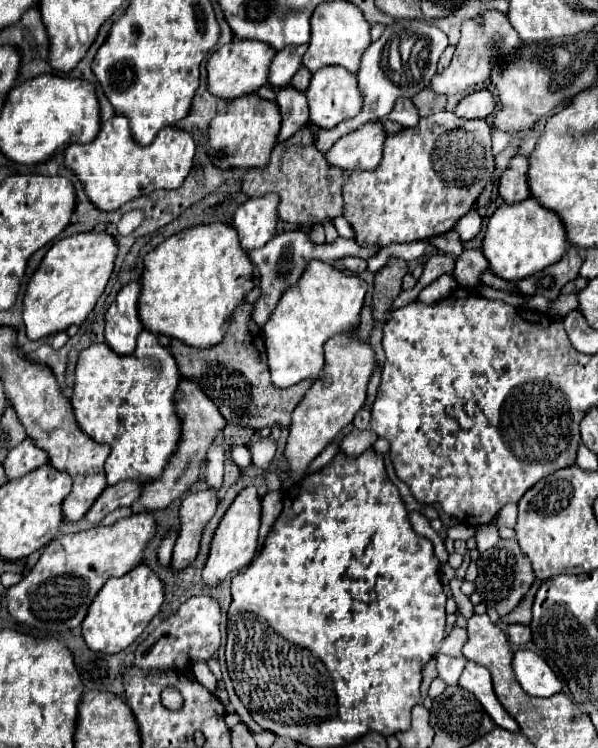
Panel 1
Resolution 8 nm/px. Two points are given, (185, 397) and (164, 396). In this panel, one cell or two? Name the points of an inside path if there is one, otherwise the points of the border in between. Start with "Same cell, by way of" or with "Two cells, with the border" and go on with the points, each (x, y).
Two cells, with the border (161, 476), (164, 474), (164, 469), (170, 457), (176, 452), (182, 438), (182, 419), (178, 415), (175, 400), (175, 394), (181, 380)

